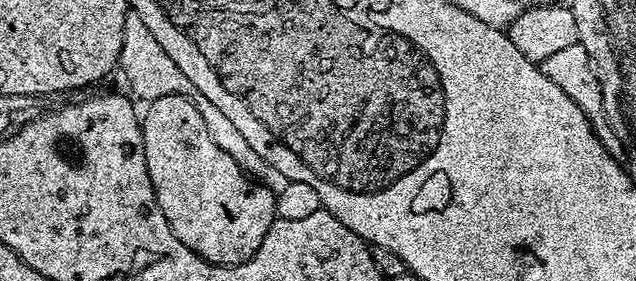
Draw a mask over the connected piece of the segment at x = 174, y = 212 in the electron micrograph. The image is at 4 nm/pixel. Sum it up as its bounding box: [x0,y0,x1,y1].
[142,95,276,239]

